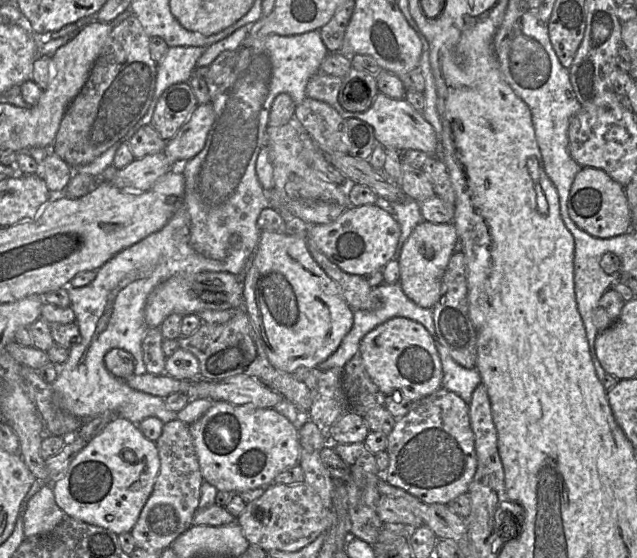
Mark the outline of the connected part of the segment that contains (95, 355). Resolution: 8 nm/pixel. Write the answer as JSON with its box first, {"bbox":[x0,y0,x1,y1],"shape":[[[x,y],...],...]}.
{"bbox":[51,25,330,424],"shape":[[[251,25],[242,26],[225,39],[207,48],[169,47],[164,59],[157,63],[155,93],[144,117],[124,137],[95,160],[72,167],[75,173],[110,180],[118,171],[112,165],[118,148],[122,144],[128,143],[140,128],[151,125],[154,111],[162,94],[175,84],[188,83],[196,67],[210,67],[222,52],[238,51],[237,62],[232,75],[223,86],[218,88],[212,100],[215,121],[204,148],[196,156],[180,165],[180,171],[185,178],[185,192],[180,207],[161,230],[150,234],[108,260],[98,269],[95,279],[90,284],[79,288],[67,286],[71,301],[70,307],[75,314],[75,322],[80,331],[80,340],[70,349],[68,360],[60,365],[57,379],[51,383],[55,394],[55,404],[64,412],[80,419],[91,419],[102,414],[114,414],[135,424],[139,424],[147,417],[157,417],[164,424],[178,418],[178,414],[167,407],[163,397],[135,390],[124,379],[110,373],[105,366],[104,356],[114,348],[126,350],[135,358],[134,375],[147,373],[143,360],[142,341],[149,329],[144,315],[148,295],[159,284],[178,274],[206,271],[227,272],[239,277],[242,281],[247,273],[247,262],[252,259],[261,234],[257,226],[258,217],[263,209],[270,207],[266,190],[263,189],[256,174],[256,161],[263,147],[267,146],[267,129],[273,101],[279,94],[287,93],[296,105],[300,104],[307,97],[306,86],[309,80],[317,74],[324,58],[330,53],[322,40],[320,30],[291,36],[270,34],[255,40],[250,46],[242,46],[250,27]]]}

